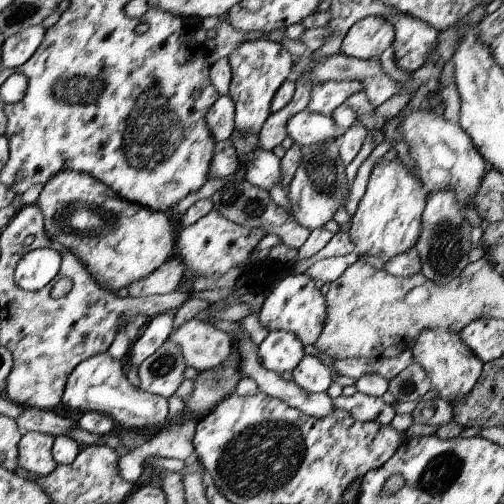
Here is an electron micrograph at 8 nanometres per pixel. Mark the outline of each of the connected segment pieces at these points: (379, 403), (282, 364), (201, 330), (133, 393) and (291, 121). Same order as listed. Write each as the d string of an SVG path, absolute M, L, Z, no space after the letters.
M357 391L350 397L340 395L332 399L335 409L346 410L352 418L360 422L378 422L378 424L390 425L395 416L395 410L391 404L384 402L382 397L370 396Z
M276 330L269 331L259 344L258 358L260 364L272 372L293 372L307 353L308 349L295 334Z
M195 317L173 330L169 340L180 348L186 365L200 372L226 362L234 349L232 334L200 322Z
M107 352L80 362L68 376L61 403L84 413L102 412L111 416L124 430L150 432L152 435L159 432L170 420L168 400L164 396L139 390L122 370L121 361L112 358Z
M307 109L288 118L286 132L300 147L310 146L310 144L320 146L338 136L336 123L332 118Z

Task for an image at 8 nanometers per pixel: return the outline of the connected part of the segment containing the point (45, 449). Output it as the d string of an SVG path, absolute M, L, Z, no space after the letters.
M38 431L23 432L18 443L19 467L32 476L48 476L57 465L51 451L54 439Z

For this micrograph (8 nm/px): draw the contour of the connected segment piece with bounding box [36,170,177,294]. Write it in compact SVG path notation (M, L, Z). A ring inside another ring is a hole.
M71 170L56 174L54 178L46 182L36 203L43 214L43 225L47 237L60 243L62 250L72 252L86 266L94 282L106 290L117 294L124 293L130 284L144 280L176 254L177 236L170 226L168 213L150 210L140 205L130 210L128 207L132 206L132 203L118 197L106 184L89 174ZM127 208L126 216L121 216L119 213Z

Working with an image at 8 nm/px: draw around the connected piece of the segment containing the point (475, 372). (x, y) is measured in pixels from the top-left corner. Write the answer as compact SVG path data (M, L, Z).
M424 330L417 336L414 347L414 361L418 362L430 379L432 389L437 392L438 398L453 402L470 394L480 378L483 364L480 358L462 342L459 334L452 334L448 330Z

